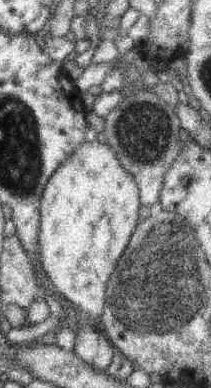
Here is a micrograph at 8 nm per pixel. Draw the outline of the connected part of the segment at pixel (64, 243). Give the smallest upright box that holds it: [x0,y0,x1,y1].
[40,142,141,318]

